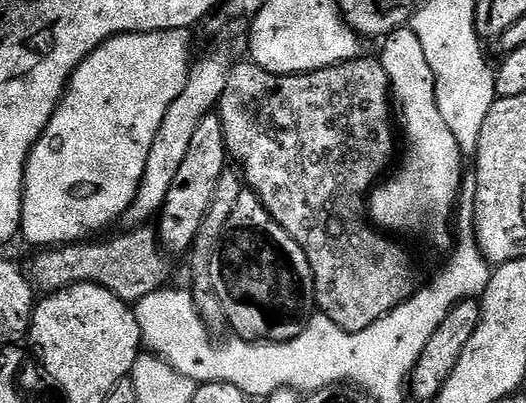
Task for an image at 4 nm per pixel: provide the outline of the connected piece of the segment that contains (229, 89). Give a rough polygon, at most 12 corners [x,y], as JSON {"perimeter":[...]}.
{"perimeter":[[378,59],[240,62],[228,157],[360,332],[417,291],[369,219],[395,152]]}

